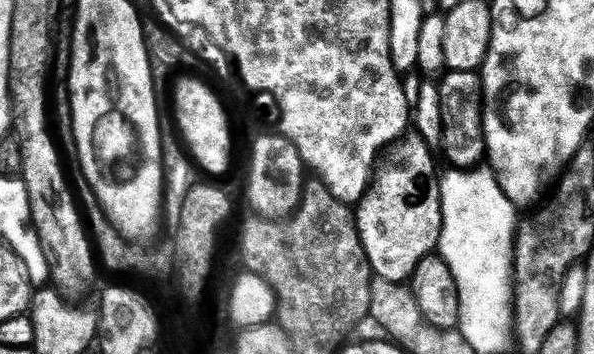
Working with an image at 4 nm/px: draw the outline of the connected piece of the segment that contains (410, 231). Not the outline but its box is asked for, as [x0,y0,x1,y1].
[356,144,445,283]

